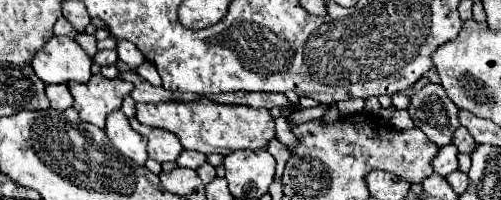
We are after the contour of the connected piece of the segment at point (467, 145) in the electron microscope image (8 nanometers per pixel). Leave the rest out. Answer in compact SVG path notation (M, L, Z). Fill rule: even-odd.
M462 127L454 133L452 143L458 147L460 153L466 153L466 155L470 155L470 153L474 151L474 147L476 147L476 141L474 141L474 139L470 137L470 133L466 133L466 129L462 129Z

